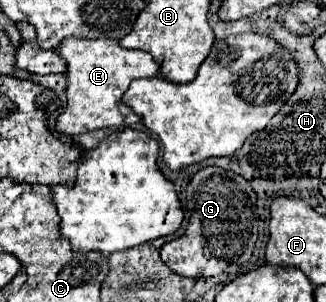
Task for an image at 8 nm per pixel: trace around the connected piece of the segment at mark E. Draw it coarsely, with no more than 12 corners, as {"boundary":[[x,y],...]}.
{"boundary":[[64,39],[66,109],[56,131],[132,127],[134,79],[156,77],[146,51],[116,39]]}

